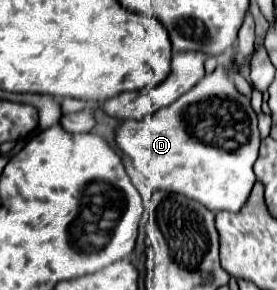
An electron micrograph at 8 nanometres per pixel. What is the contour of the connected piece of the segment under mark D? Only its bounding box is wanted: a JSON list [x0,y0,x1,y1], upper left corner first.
[116,65,260,213]

